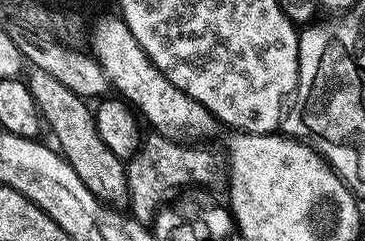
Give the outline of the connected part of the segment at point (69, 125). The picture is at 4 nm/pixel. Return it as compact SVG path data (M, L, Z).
M34 70L32 74L33 76L28 76L27 82L29 84L29 92L33 94L33 99L37 103L37 110L41 112L42 120L47 124L48 130L50 127L57 134L57 139L61 142L62 147L60 147L60 150L65 158L68 159L69 164L75 169L75 173L79 173L83 185L87 185L87 189L91 189L91 193L95 193L95 197L103 203L110 205L128 204L130 200L126 164L123 162L122 156L116 155L103 141L103 137L97 129L95 115L91 107L89 111L90 104L73 93L71 89L65 88L55 77L39 70Z

